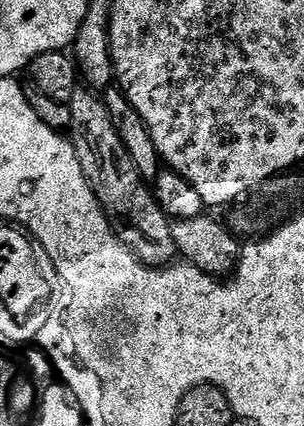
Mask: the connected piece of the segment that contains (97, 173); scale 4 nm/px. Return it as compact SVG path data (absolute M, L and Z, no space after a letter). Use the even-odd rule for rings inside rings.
M78 87L67 104L71 111L69 138L76 149L84 177L113 232L145 265L164 268L172 264L178 252L173 241L171 221L159 207L150 184L139 175L131 155L128 155L115 130L104 100L96 92Z

